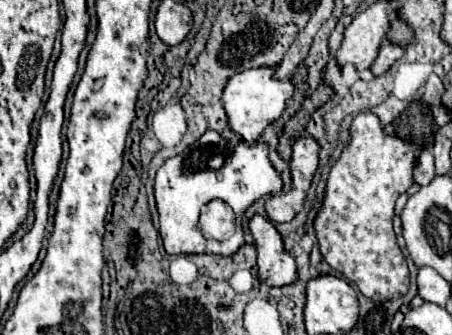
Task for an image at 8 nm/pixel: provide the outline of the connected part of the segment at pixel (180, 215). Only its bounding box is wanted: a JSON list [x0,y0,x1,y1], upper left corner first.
[154,140,282,256]

